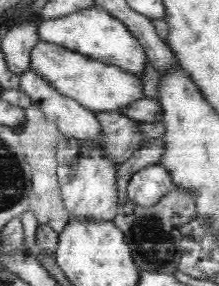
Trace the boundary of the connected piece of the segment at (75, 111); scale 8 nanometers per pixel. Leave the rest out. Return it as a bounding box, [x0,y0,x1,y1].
[19,65,101,139]

